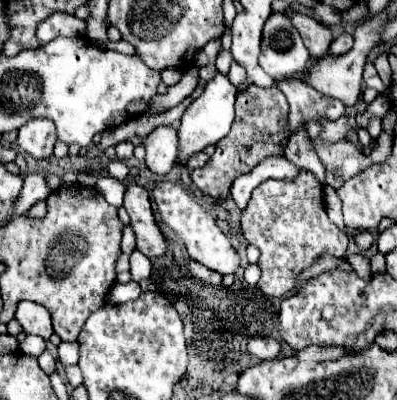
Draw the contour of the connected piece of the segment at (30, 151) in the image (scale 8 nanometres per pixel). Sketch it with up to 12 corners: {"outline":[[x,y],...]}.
{"outline":[[32,118],[18,132],[18,148],[36,160],[52,156],[56,128]]}

